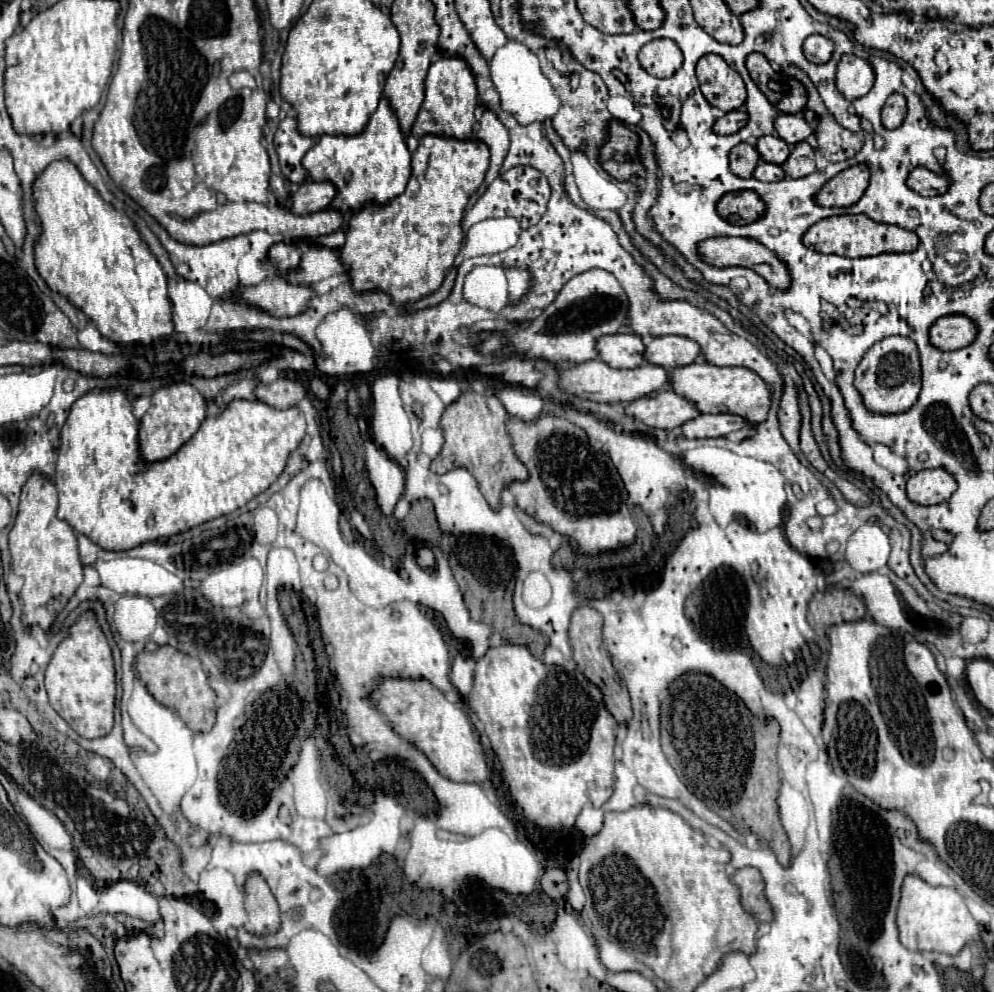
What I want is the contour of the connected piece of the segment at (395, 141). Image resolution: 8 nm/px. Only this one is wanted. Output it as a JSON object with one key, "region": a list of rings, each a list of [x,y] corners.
{"region":[[[382,96],[378,110],[370,116],[366,128],[360,134],[320,136],[312,150],[308,150],[308,154],[304,156],[302,166],[308,170],[312,180],[330,180],[338,188],[338,194],[332,202],[334,208],[352,212],[362,208],[370,200],[384,204],[400,196],[408,184],[408,178],[412,176],[412,152],[406,146],[406,136],[394,110],[390,108],[388,98]]]}

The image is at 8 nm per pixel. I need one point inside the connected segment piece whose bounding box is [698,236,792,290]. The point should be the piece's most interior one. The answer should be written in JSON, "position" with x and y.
{"position":[723,251]}

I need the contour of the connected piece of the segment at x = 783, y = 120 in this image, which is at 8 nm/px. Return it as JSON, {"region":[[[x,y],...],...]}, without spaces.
{"region":[[[780,114],[774,122],[774,128],[776,128],[778,136],[782,140],[786,140],[786,144],[790,144],[790,146],[804,142],[808,136],[814,134],[814,130],[810,128],[810,124],[806,122],[806,118],[802,114]]]}

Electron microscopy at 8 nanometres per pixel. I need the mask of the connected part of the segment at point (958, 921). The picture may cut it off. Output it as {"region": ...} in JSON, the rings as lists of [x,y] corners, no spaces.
{"region":[[[908,874],[902,882],[902,896],[898,902],[896,924],[900,932],[900,942],[908,950],[934,950],[944,954],[960,952],[968,942],[978,940],[978,924],[968,912],[964,898],[952,886],[930,886],[920,876]]]}

